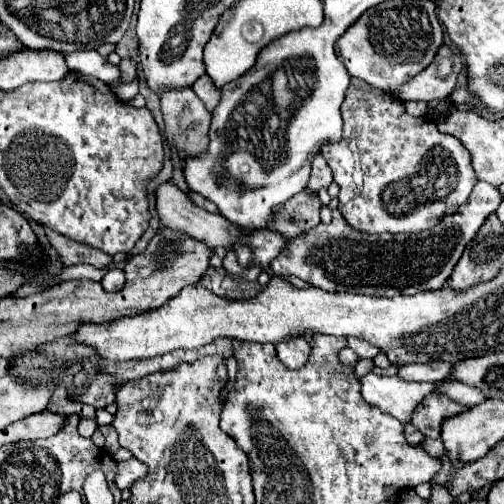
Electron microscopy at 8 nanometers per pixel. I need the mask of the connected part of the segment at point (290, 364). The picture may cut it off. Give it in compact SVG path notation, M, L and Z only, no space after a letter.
M300 337L298 341L276 345L276 351L278 351L278 359L288 369L302 369L302 365L306 365L310 357L310 345L304 341L304 337Z

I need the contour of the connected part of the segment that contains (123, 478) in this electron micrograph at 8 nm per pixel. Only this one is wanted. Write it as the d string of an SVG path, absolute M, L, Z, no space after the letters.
M132 457L128 461L118 463L116 485L118 485L118 489L130 489L132 483L138 481L138 479L142 479L142 477L146 477L146 473L148 473L148 467L142 461L138 461L138 459Z

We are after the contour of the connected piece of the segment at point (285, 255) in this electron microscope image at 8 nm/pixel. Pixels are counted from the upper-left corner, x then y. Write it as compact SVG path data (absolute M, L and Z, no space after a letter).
M478 181L468 197L468 203L464 203L450 217L444 217L434 229L418 235L362 233L358 229L352 229L342 213L334 209L332 223L320 223L298 237L286 239L280 255L270 261L270 269L278 277L294 275L312 287L332 293L344 291L372 297L396 297L442 289L464 247L472 241L482 223L490 213L498 209L500 203L502 193L498 187L486 181Z

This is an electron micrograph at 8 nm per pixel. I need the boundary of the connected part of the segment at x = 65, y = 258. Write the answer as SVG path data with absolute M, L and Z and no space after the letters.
M44 227L44 231L46 231L46 237L48 237L50 245L60 255L64 267L72 267L72 265L78 265L78 263L88 263L92 267L104 269L104 267L108 267L112 263L112 257L108 261L106 253L98 253L98 249L90 249L90 247L84 247L82 243L78 243L74 239L62 237L60 233L56 233L50 227Z

